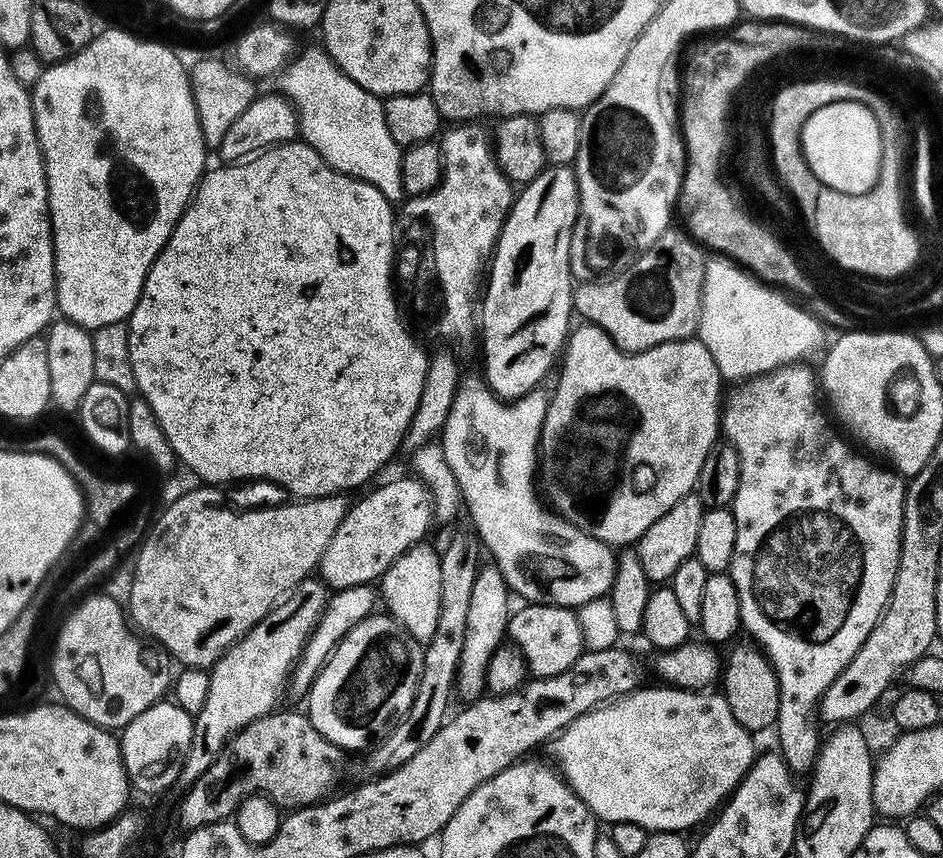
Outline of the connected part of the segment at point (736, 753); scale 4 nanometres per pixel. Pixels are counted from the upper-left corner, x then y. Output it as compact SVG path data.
M641 686L635 692L620 696L616 700L610 701L609 704L602 704L599 708L582 714L577 720L570 722L570 726L566 726L563 732L551 741L550 749L552 748L553 754L556 755L557 761L555 760L555 763L564 779L568 781L568 785L572 787L574 794L578 794L578 798L582 798L582 802L586 802L586 806L591 810L593 816L601 821L608 820L609 825L618 822L634 822L638 826L647 828L649 833L683 833L684 828L692 828L695 824L700 823L700 825L703 825L727 801L733 790L740 785L740 779L752 767L758 749L752 745L753 733L747 732L734 718L734 714L725 702L723 695L711 696L713 693L708 690L689 690L671 686L659 687L647 688L647 686Z

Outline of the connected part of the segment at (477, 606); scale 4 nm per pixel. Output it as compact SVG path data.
M491 562L481 565L475 576L469 613L466 614L465 641L462 644L462 655L456 672L455 689L457 695L464 697L464 700L471 702L479 699L485 691L488 669L492 664L490 660L507 635L508 620L512 613L508 596L510 597L510 589L496 565Z

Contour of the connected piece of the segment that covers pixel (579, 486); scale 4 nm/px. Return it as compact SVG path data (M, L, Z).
M580 322L569 331L568 339L562 349L558 372L559 368L560 377L556 380L556 389L550 392L548 409L544 415L544 425L540 431L538 476L542 481L543 491L544 488L548 491L548 496L552 499L553 504L551 507L558 510L559 515L563 516L565 520L569 520L571 524L576 524L584 529L585 532L589 532L591 536L598 538L604 544L609 546L635 545L642 538L642 534L646 534L646 530L650 530L650 526L654 526L654 522L661 520L683 496L689 495L695 489L702 464L706 461L708 452L711 452L717 443L718 433L722 428L720 413L722 377L718 366L714 362L710 350L706 350L706 346L698 338L671 340L641 352L625 354L616 347L615 342L597 324Z

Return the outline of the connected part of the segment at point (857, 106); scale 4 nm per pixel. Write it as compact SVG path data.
M830 102L806 118L800 134L800 150L810 170L825 188L846 194L862 194L874 186L882 170L882 137L874 114L860 102Z

